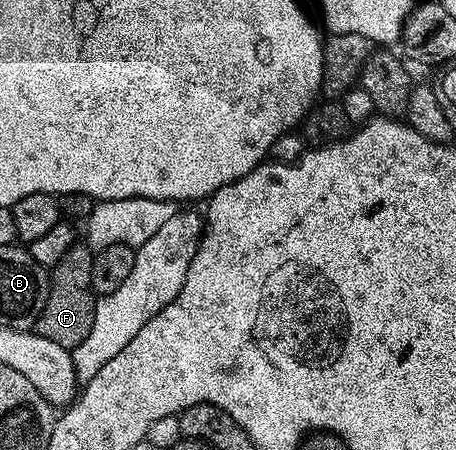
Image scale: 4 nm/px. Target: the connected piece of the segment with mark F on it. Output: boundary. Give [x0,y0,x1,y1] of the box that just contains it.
[35,244,97,351]

